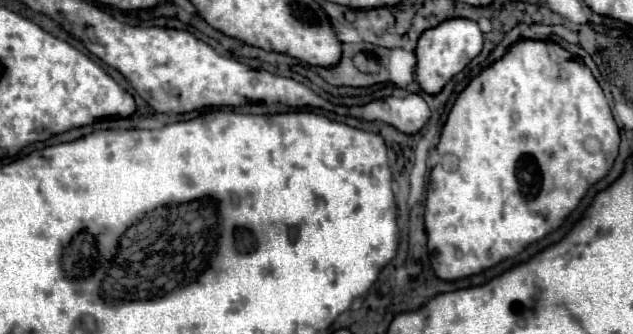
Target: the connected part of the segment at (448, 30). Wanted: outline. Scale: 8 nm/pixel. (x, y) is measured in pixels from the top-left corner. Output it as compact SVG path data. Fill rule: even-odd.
M443 20L439 28L429 28L417 40L417 66L415 66L415 80L427 94L437 94L443 86L461 72L483 48L483 32L479 30L475 20Z

